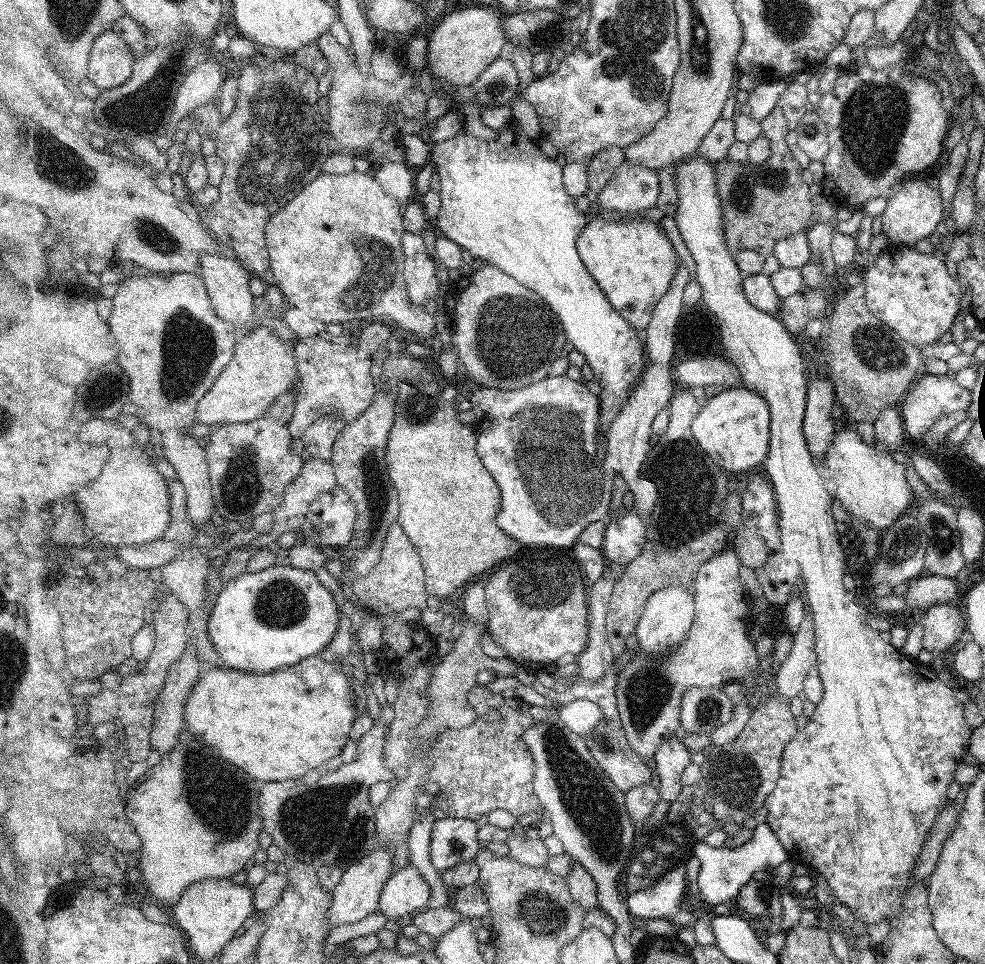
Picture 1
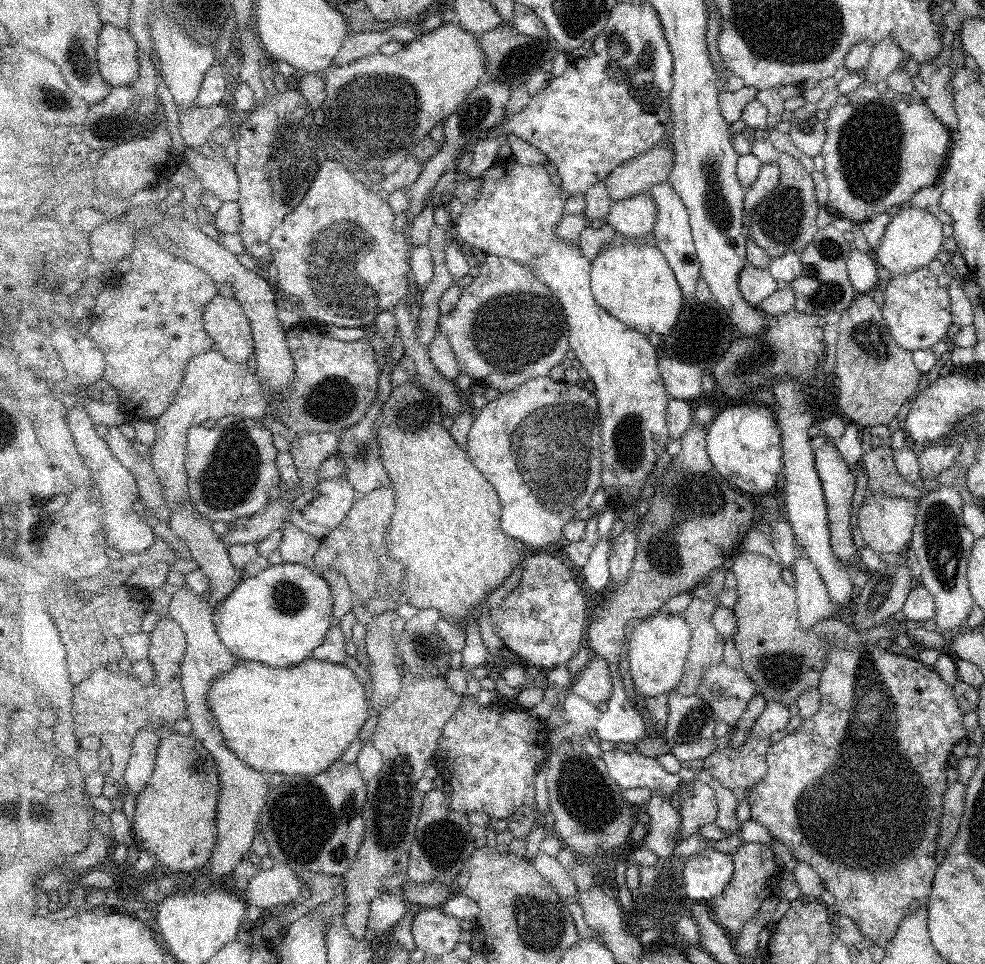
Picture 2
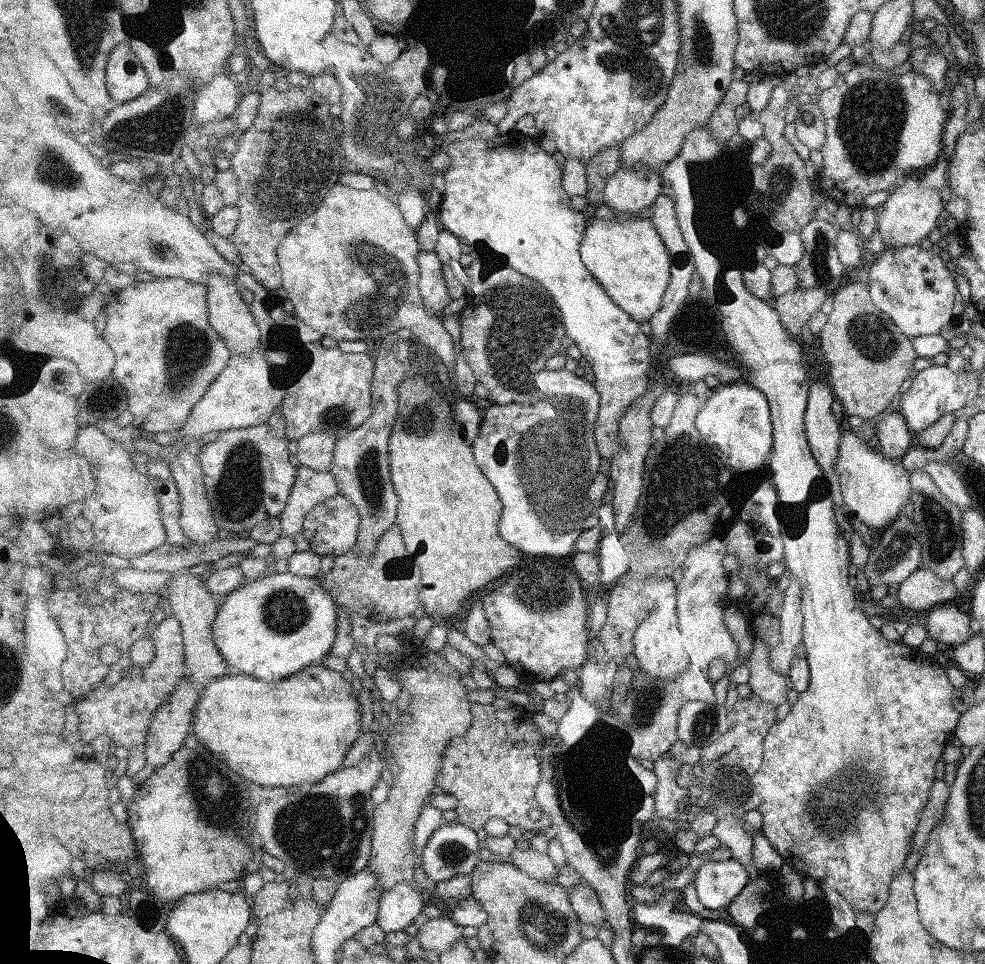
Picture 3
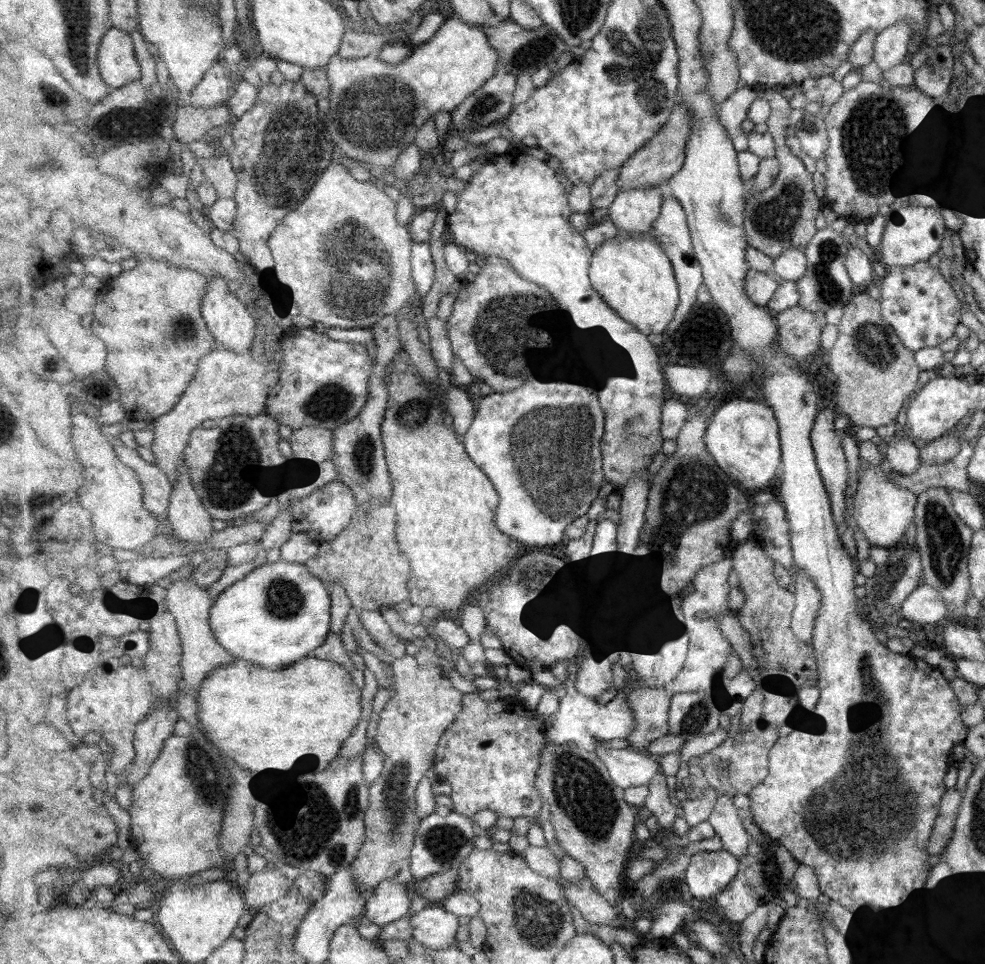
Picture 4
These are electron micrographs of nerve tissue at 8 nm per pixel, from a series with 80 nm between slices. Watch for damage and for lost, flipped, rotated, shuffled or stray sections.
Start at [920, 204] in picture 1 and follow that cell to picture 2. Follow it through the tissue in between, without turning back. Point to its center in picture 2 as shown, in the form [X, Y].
[912, 240]

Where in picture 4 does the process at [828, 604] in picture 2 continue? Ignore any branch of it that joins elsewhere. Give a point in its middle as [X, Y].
[808, 596]

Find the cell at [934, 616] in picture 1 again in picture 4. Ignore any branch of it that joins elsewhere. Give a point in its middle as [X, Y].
[960, 642]

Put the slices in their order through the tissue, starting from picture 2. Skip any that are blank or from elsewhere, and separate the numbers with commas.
2, 4, 3, 1

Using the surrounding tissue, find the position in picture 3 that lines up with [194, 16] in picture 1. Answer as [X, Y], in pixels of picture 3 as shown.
[210, 33]

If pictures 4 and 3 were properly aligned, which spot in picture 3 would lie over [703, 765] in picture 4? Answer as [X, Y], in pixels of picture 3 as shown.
[710, 777]

